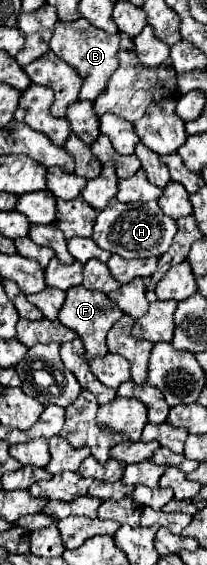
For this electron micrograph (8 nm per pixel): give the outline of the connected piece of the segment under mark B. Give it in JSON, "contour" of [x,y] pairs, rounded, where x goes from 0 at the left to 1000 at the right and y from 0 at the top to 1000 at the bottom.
{"contour":[[[372,34],[353,41],[285,37],[266,44],[266,62],[246,69],[246,90],[266,97],[285,97],[304,108],[343,112],[382,126],[382,133],[401,136],[401,154],[391,154],[382,175],[459,179],[469,168],[488,168],[488,161],[517,154],[527,133],[565,122],[565,112],[575,112],[575,104],[565,104],[575,58],[517,62],[507,55],[478,55],[469,48],[420,41],[420,34]]]}

